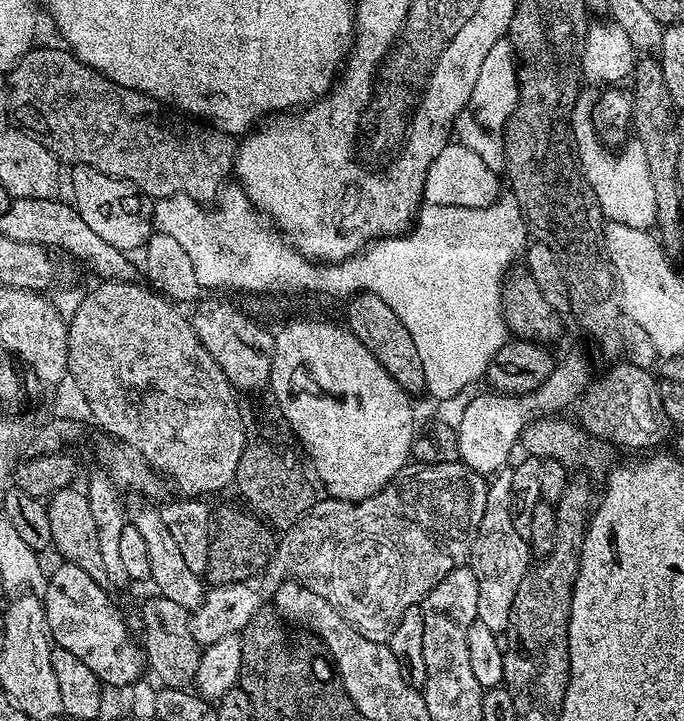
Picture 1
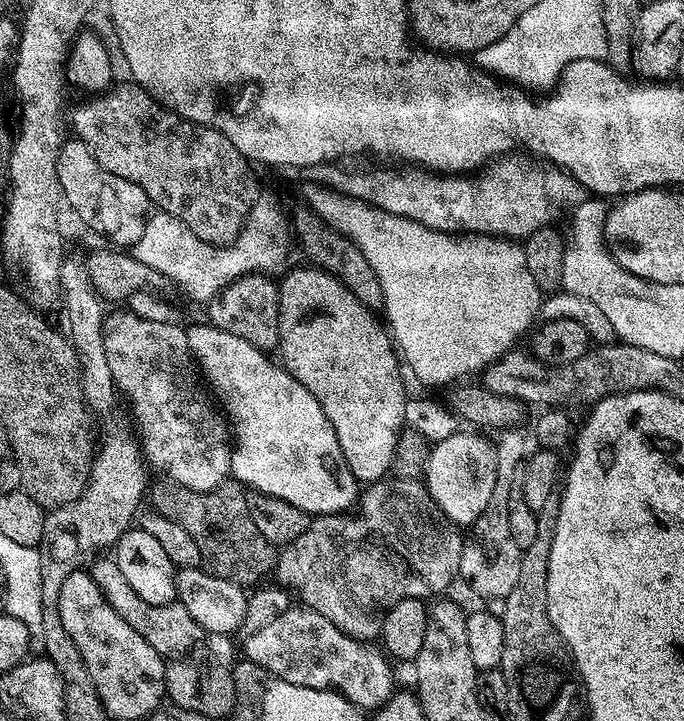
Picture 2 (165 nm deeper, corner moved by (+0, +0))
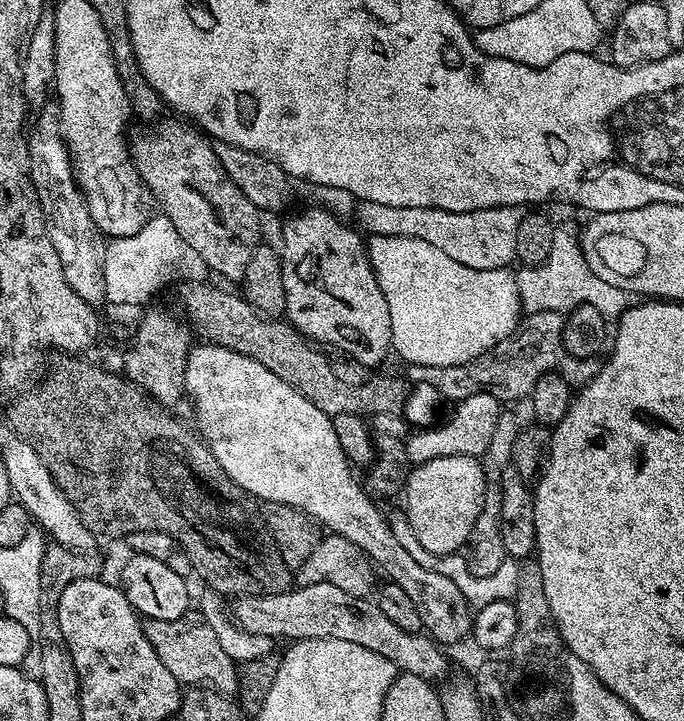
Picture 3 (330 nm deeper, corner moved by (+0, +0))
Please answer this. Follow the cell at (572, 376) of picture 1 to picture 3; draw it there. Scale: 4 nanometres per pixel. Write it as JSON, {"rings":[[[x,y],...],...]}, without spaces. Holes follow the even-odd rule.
{"rings":[[[475,456],[438,457],[417,463],[408,473],[404,485],[404,498],[409,503],[406,524],[416,535],[416,540],[432,556],[448,556],[469,543],[480,509],[484,507],[484,467]]]}

